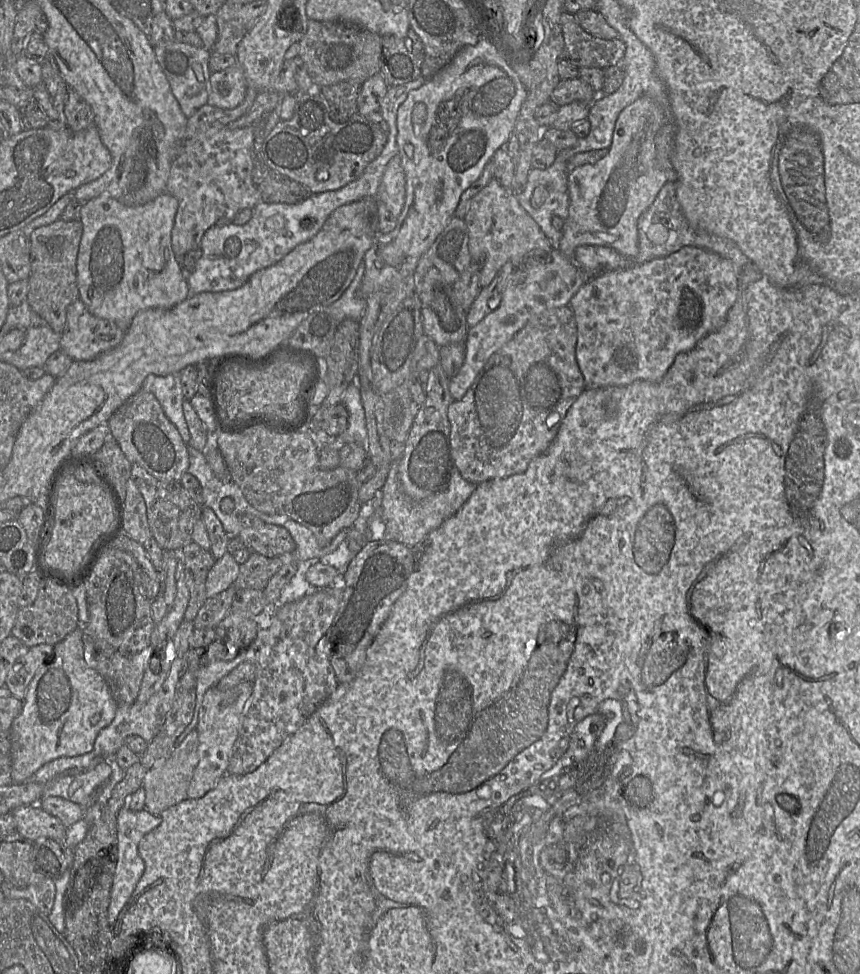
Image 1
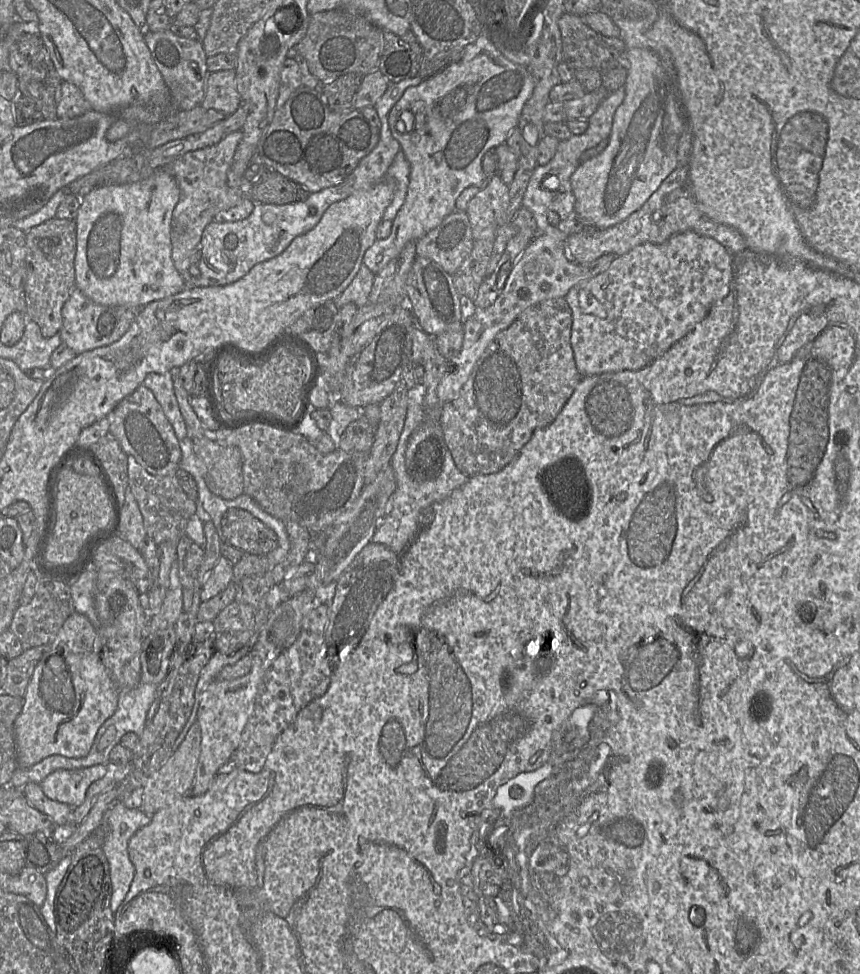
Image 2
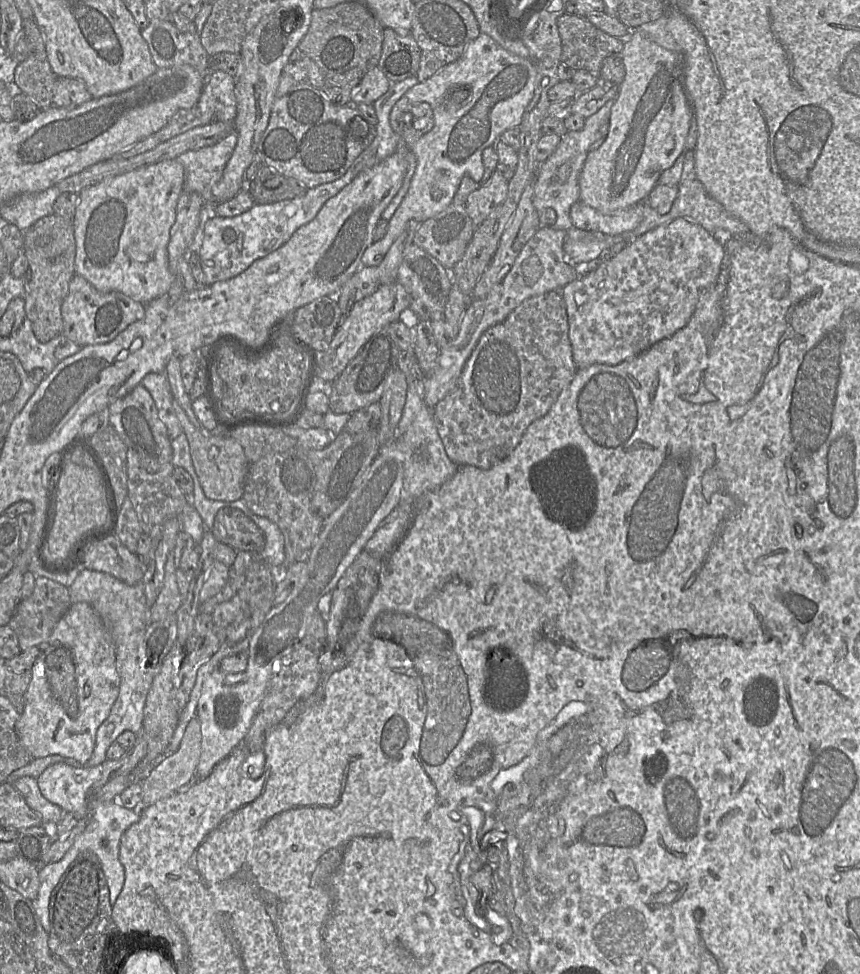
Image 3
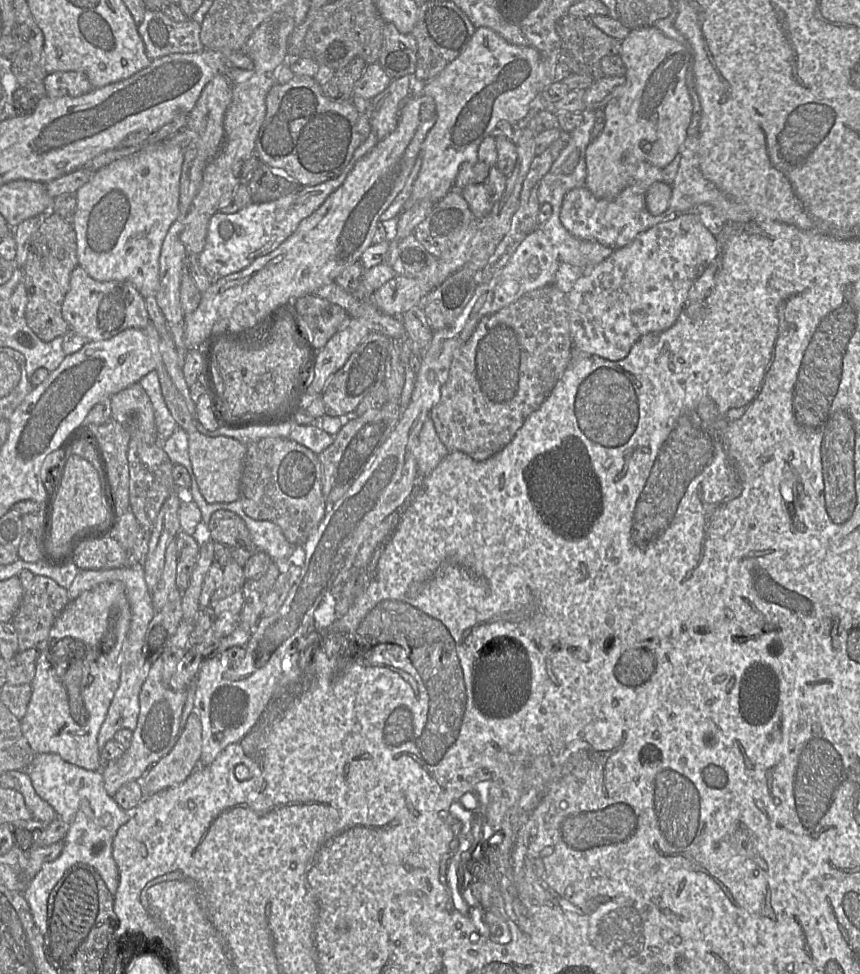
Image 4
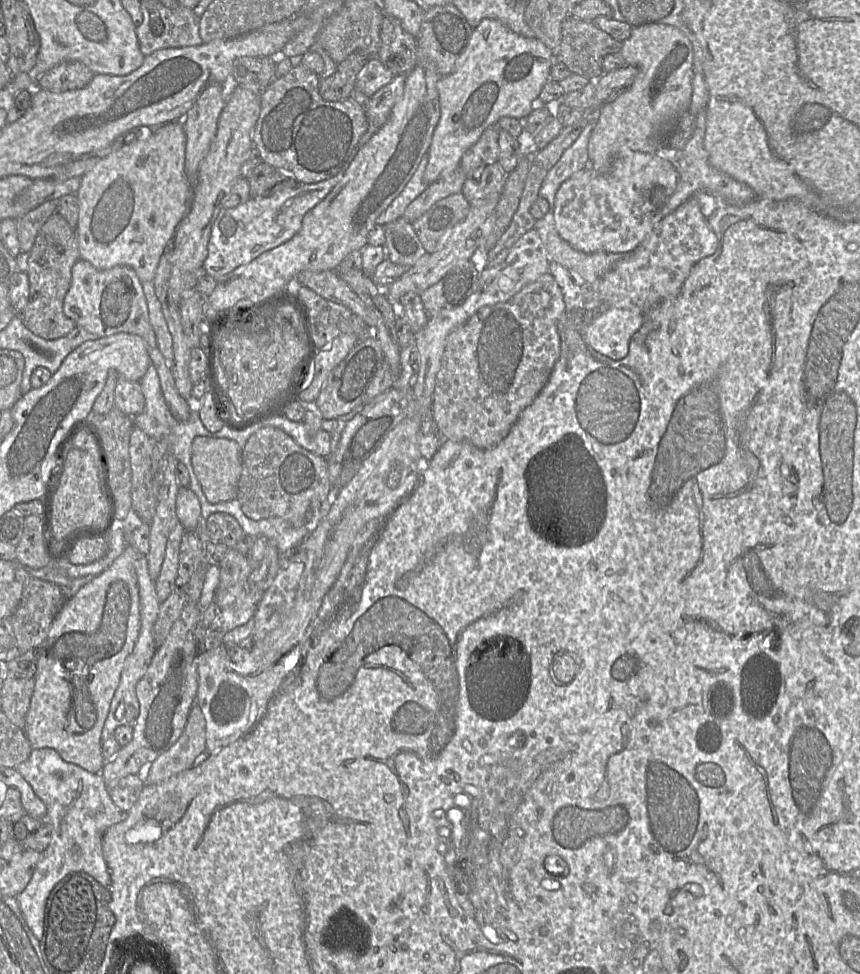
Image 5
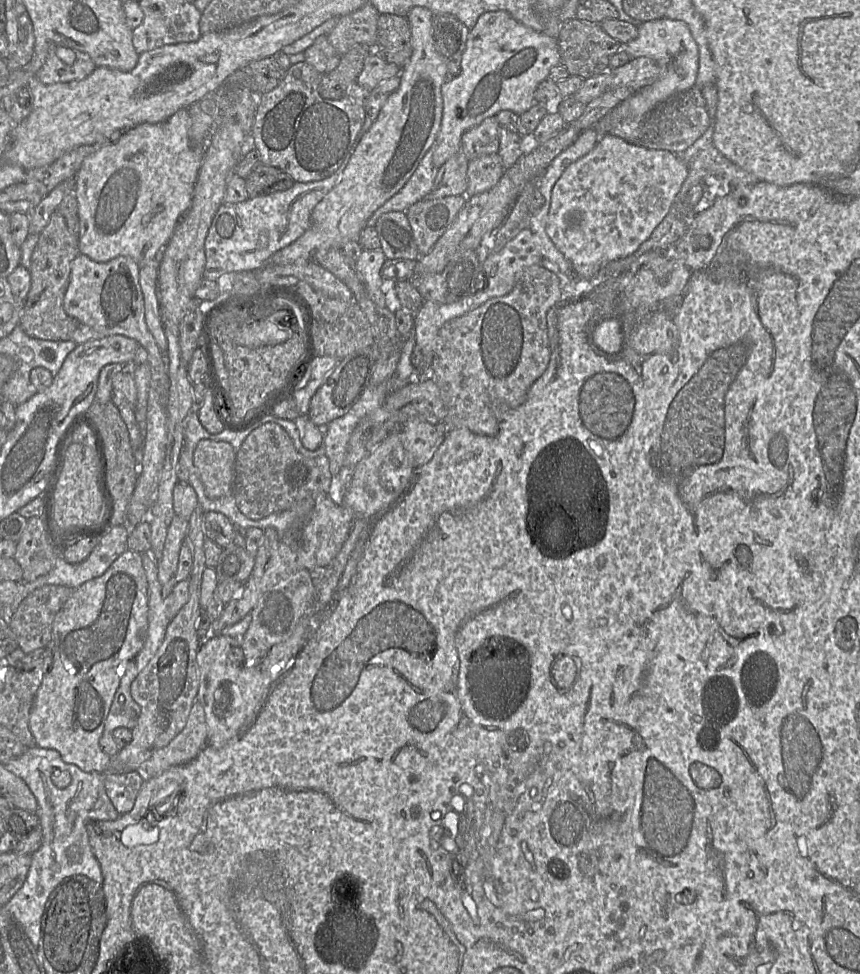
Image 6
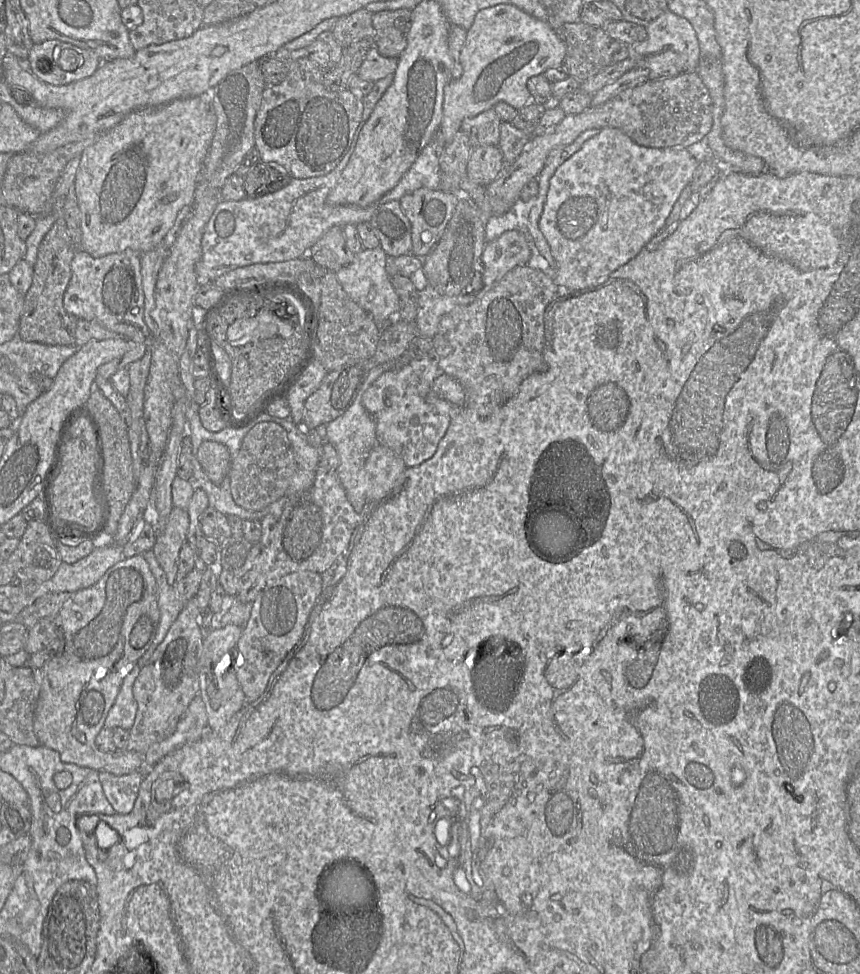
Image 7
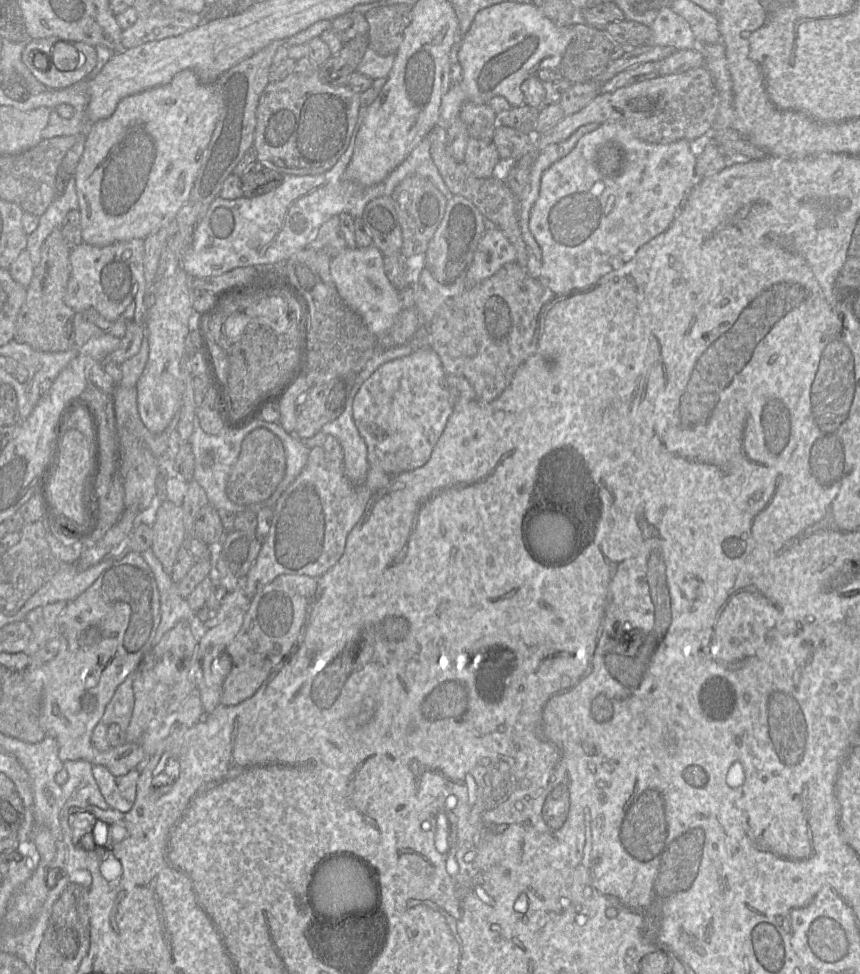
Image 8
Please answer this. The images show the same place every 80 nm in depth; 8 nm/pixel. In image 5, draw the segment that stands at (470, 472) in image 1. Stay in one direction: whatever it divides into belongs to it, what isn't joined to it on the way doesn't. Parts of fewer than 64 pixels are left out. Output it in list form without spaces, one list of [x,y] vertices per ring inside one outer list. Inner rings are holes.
[[[546,273],[534,282],[525,285],[511,299],[480,308],[465,323],[452,330],[446,338],[445,348],[441,358],[441,366],[436,375],[433,393],[431,418],[435,429],[442,439],[471,443],[480,449],[490,449],[501,443],[509,434],[522,411],[528,407],[547,384],[553,368],[559,358],[561,340],[558,332],[558,322],[566,312],[562,291],[553,275]]]

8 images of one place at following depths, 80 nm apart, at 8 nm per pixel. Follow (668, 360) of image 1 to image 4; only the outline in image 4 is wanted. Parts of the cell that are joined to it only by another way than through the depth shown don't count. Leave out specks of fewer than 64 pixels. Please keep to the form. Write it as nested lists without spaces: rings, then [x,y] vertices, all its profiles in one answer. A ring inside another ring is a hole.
[[[696,212],[681,213],[658,223],[629,244],[614,249],[608,258],[584,272],[566,294],[574,347],[610,361],[625,358],[641,337],[664,332],[676,323],[694,281],[716,256],[717,238]]]

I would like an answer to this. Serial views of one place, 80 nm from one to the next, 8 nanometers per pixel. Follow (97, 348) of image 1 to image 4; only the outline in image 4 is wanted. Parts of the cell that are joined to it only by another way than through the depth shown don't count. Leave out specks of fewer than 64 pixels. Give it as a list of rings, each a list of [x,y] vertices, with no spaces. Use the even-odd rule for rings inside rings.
[[[77,265],[71,273],[70,288],[62,304],[62,316],[70,330],[89,341],[107,340],[128,328],[143,329],[150,324],[145,298],[128,281],[100,282]]]

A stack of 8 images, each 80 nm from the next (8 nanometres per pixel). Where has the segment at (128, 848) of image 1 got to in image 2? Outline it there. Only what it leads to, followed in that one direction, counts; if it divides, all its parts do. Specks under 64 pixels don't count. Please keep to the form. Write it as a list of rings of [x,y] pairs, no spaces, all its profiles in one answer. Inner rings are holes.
[[[116,801],[110,806],[103,817],[104,825],[109,826],[109,835],[104,842],[103,850],[110,867],[112,884],[111,910],[113,913],[118,910],[125,899],[135,876],[135,867],[128,854],[129,840],[140,828],[150,823],[151,816],[141,809],[130,809],[122,802]]]

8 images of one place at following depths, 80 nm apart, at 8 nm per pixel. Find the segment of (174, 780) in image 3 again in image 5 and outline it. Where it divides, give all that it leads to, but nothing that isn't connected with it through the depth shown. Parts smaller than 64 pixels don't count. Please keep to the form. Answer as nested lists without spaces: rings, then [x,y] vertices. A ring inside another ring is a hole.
[[[194,702],[185,729],[179,739],[137,774],[144,784],[160,784],[198,764],[206,753],[206,720]]]

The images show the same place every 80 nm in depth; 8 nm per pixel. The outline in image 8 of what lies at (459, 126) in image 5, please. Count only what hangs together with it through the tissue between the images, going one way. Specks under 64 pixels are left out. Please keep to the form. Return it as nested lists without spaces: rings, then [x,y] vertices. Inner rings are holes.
[[[501,2],[499,4],[495,4],[480,10],[475,15],[469,30],[461,37],[461,47],[458,51],[458,61],[462,67],[462,80],[459,84],[452,84],[450,89],[443,95],[441,106],[440,106],[440,123],[447,128],[447,126],[449,126],[457,117],[459,117],[462,105],[467,101],[482,104],[482,103],[488,103],[489,100],[494,96],[503,96],[510,103],[512,107],[523,105],[524,95],[520,88],[522,82],[531,76],[537,75],[537,72],[540,69],[560,66],[566,48],[570,43],[572,37],[573,37],[572,26],[555,25],[533,3]]]

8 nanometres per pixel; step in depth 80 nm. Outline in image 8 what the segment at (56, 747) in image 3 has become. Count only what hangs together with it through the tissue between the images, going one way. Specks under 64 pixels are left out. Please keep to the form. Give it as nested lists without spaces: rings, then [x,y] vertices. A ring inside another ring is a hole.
[[[131,551],[113,562],[97,580],[66,607],[57,618],[60,641],[58,654],[43,667],[43,693],[39,724],[46,736],[56,739],[62,762],[85,760],[92,765],[105,766],[114,776],[123,776],[148,757],[140,743],[126,742],[107,751],[97,750],[91,743],[96,725],[116,689],[126,677],[136,672],[142,659],[153,647],[161,621],[160,593],[155,576],[142,553]]]

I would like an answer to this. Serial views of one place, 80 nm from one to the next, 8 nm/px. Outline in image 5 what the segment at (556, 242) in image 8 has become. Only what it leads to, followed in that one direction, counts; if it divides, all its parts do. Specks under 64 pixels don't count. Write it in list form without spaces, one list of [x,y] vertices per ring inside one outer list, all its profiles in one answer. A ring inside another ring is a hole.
[[[621,150],[613,160],[607,173],[597,173],[589,166],[574,173],[558,188],[554,202],[555,228],[560,237],[576,250],[593,253],[627,253],[635,249],[663,218],[662,211],[667,206],[655,206],[651,201],[652,191],[656,187],[665,189],[670,199],[678,183],[678,171],[670,158],[663,154],[653,154],[632,150]]]

